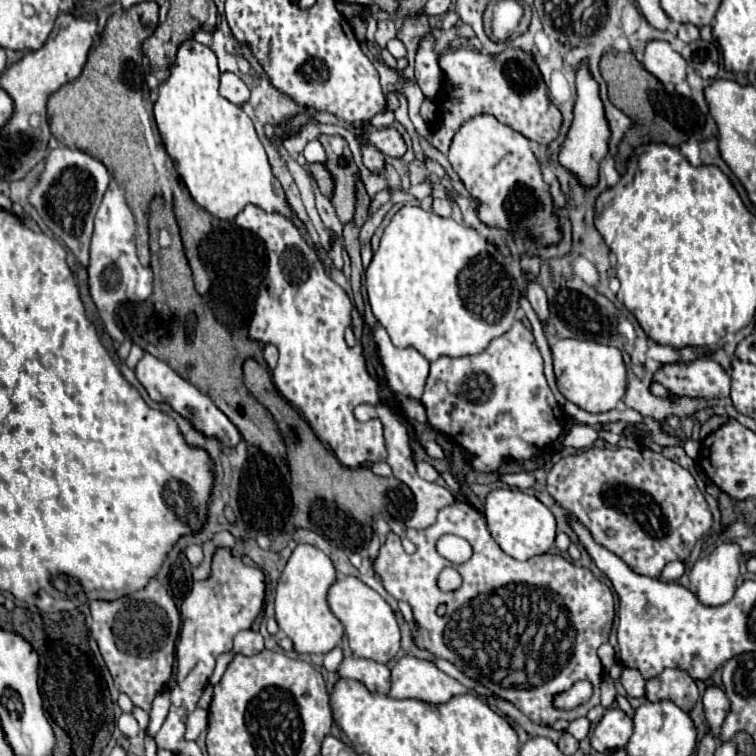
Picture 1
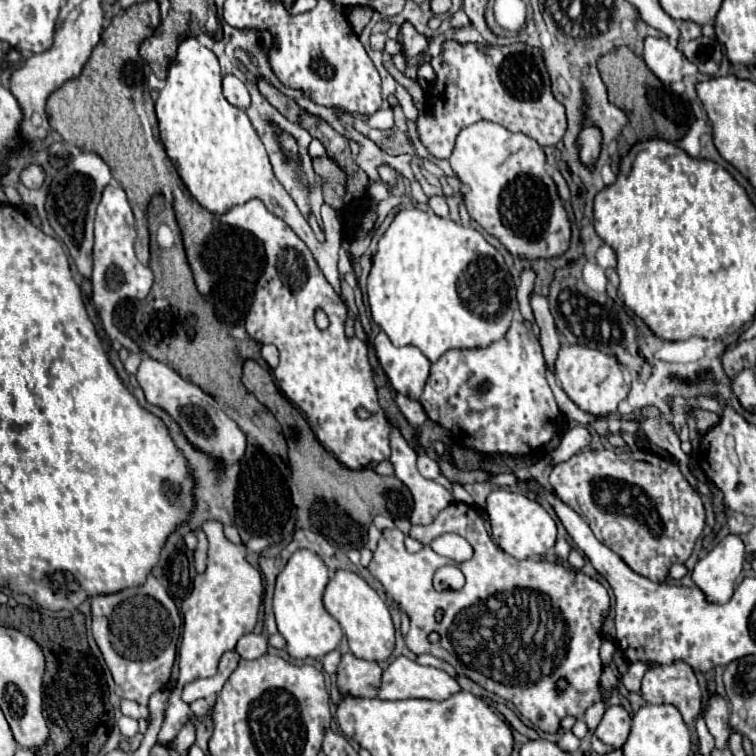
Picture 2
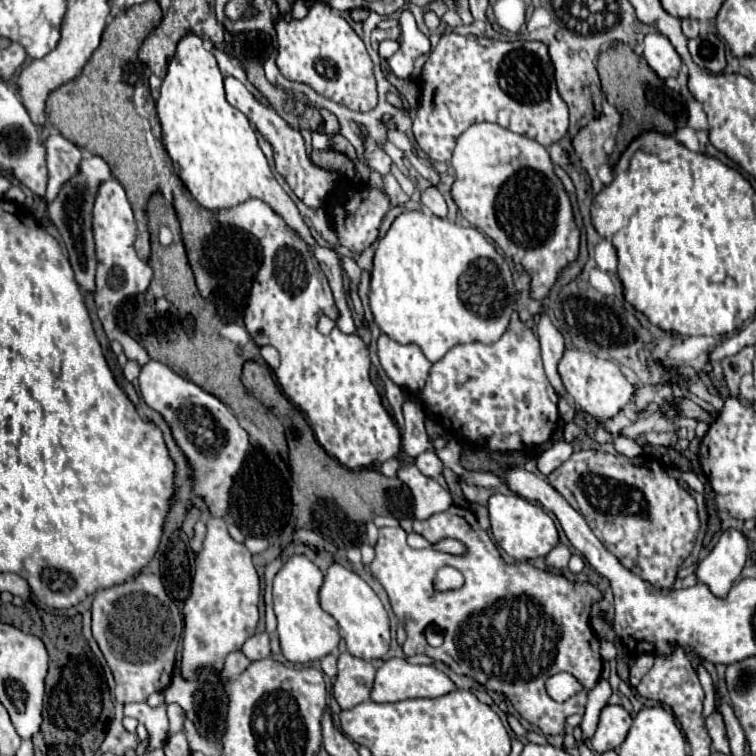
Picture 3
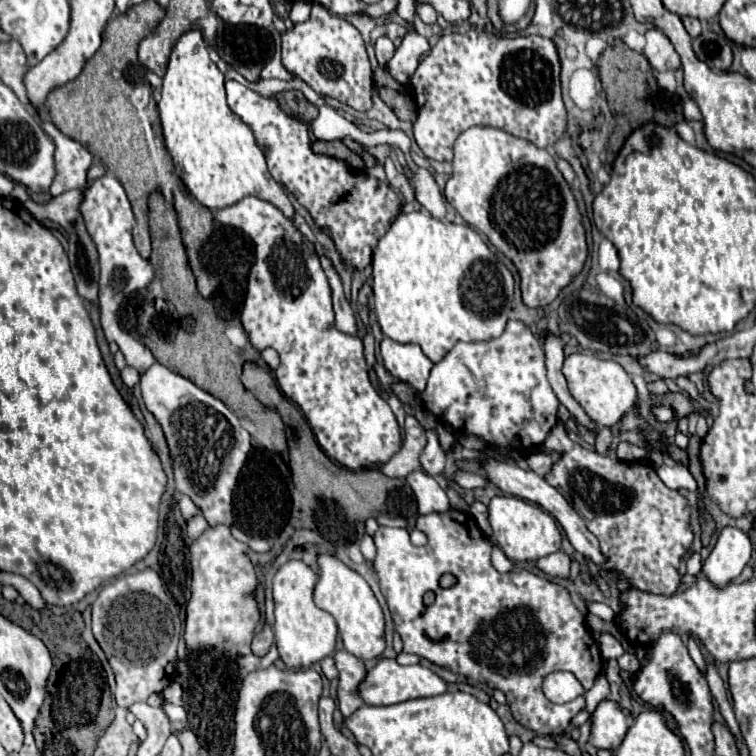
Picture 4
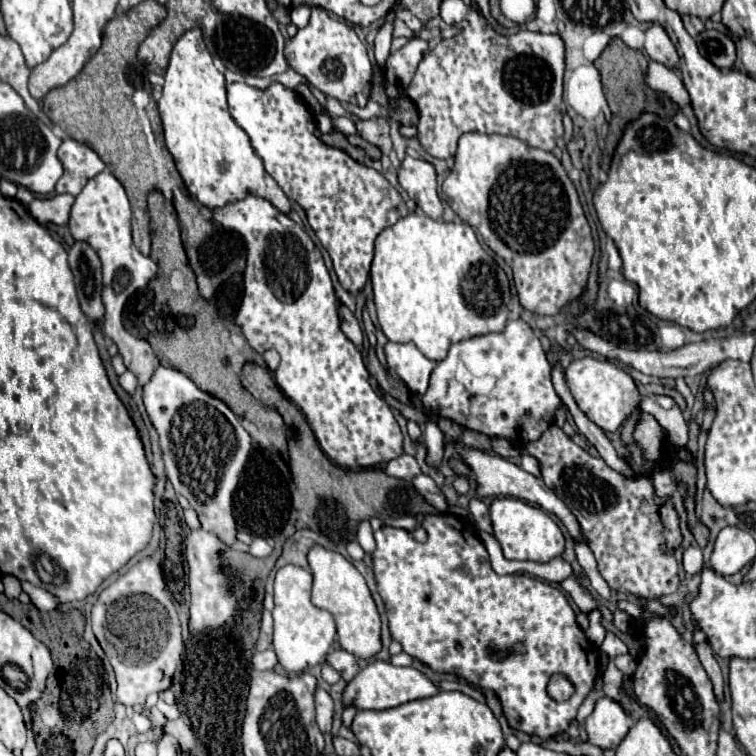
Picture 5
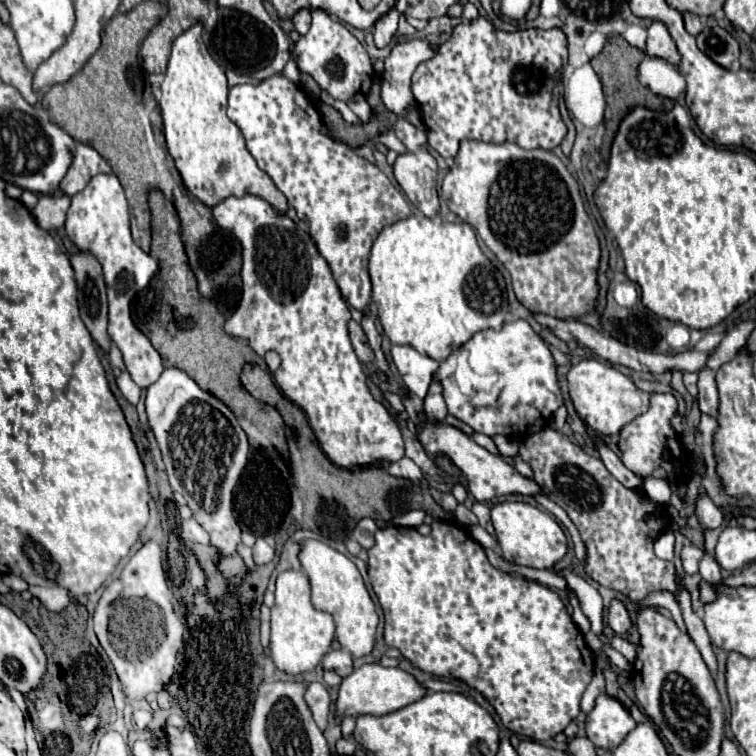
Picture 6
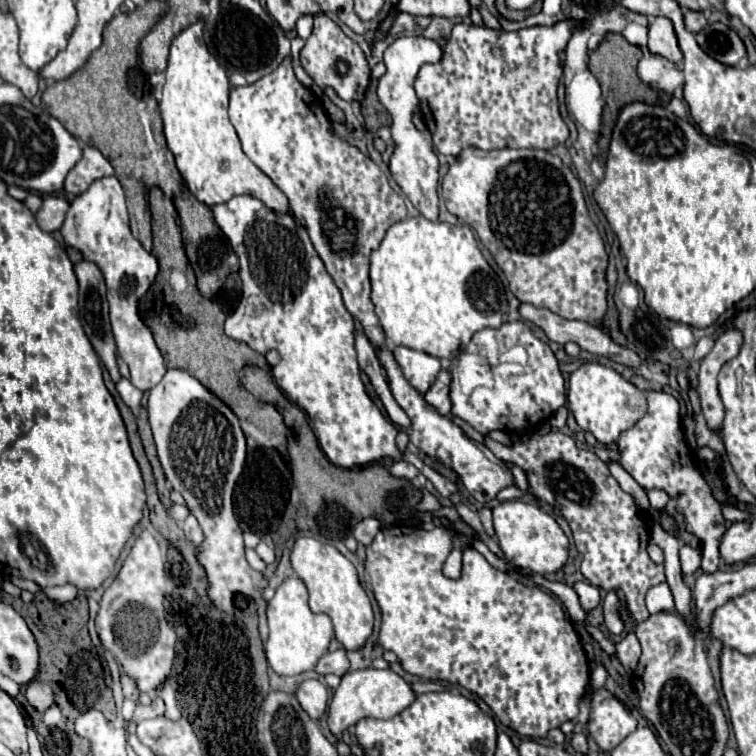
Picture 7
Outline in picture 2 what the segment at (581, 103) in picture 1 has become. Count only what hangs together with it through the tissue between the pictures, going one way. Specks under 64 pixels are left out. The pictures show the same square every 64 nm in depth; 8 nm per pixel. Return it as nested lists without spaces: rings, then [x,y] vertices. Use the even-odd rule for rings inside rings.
[[[584,126],[584,130],[580,132],[580,138],[578,138],[578,144],[580,144],[580,160],[584,164],[588,164],[588,168],[594,168],[594,162],[598,158],[598,152],[600,152],[600,130],[598,128],[592,128],[592,126]]]

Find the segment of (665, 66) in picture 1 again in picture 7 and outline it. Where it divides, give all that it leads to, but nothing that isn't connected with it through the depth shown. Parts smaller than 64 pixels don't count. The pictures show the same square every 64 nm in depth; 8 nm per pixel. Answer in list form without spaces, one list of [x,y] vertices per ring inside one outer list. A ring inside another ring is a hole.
[[[656,16],[650,20],[650,34],[648,34],[648,48],[652,54],[664,56],[670,62],[682,62],[682,50],[676,40],[676,32],[672,22],[666,16]]]

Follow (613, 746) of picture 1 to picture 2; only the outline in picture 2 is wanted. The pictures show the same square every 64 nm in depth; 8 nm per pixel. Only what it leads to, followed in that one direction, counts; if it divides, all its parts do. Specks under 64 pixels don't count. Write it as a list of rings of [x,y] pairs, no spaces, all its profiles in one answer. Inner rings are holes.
[[[608,706],[600,726],[592,734],[592,748],[598,754],[608,754],[616,748],[622,748],[630,734],[630,726],[632,718],[622,706]]]

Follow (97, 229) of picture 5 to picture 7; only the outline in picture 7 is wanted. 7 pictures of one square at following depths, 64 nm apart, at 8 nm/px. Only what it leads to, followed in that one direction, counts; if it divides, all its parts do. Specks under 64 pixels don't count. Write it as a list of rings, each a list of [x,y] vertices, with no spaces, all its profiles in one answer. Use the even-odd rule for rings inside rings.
[[[116,176],[96,180],[96,184],[92,184],[92,188],[84,192],[84,196],[76,196],[76,200],[70,204],[60,232],[64,236],[66,246],[80,250],[84,260],[94,262],[100,268],[102,276],[106,274],[110,322],[118,354],[128,364],[132,384],[136,388],[140,388],[142,392],[154,388],[164,378],[166,366],[152,330],[144,324],[138,312],[138,304],[158,274],[158,260],[150,252],[146,252],[130,232],[124,190]]]

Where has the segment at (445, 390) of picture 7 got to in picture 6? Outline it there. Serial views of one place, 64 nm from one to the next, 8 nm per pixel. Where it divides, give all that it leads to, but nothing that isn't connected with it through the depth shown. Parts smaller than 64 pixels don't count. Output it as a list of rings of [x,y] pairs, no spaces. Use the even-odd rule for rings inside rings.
[[[438,380],[432,382],[432,386],[424,398],[424,410],[426,410],[428,418],[438,420],[438,422],[442,422],[448,416],[448,408],[446,408],[446,402],[442,396],[442,384]]]

